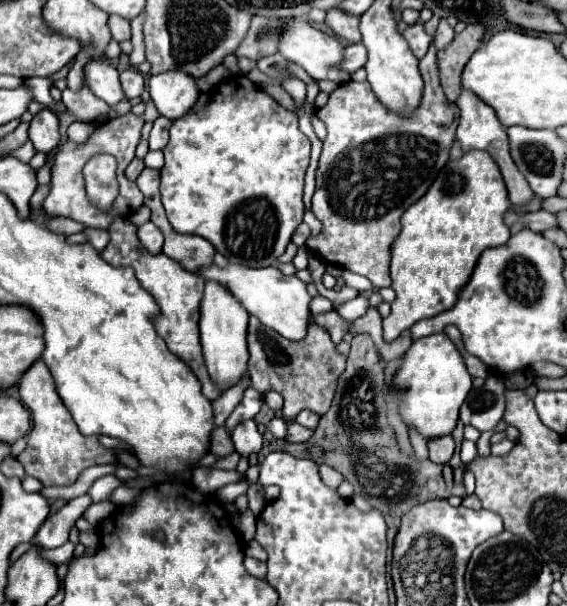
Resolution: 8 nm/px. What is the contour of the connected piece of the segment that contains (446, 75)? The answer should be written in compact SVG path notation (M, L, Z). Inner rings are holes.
M470 24L460 34L456 34L456 38L444 50L438 52L440 84L450 102L456 102L462 92L460 86L462 70L470 60L470 56L478 50L482 36L484 36L484 28L480 24Z

